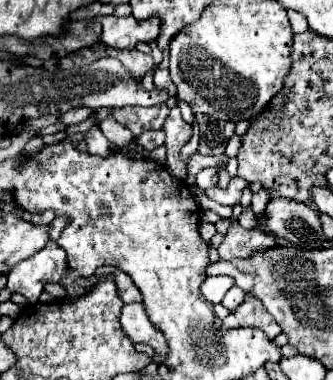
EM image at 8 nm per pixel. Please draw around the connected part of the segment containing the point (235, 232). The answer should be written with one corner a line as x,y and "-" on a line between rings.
233,222
227,230
225,240
221,242
219,256
223,260
233,260
233,258
249,258
257,250
269,250
269,248
279,248
279,240
273,238
273,234
263,232
263,230
245,230
237,222

